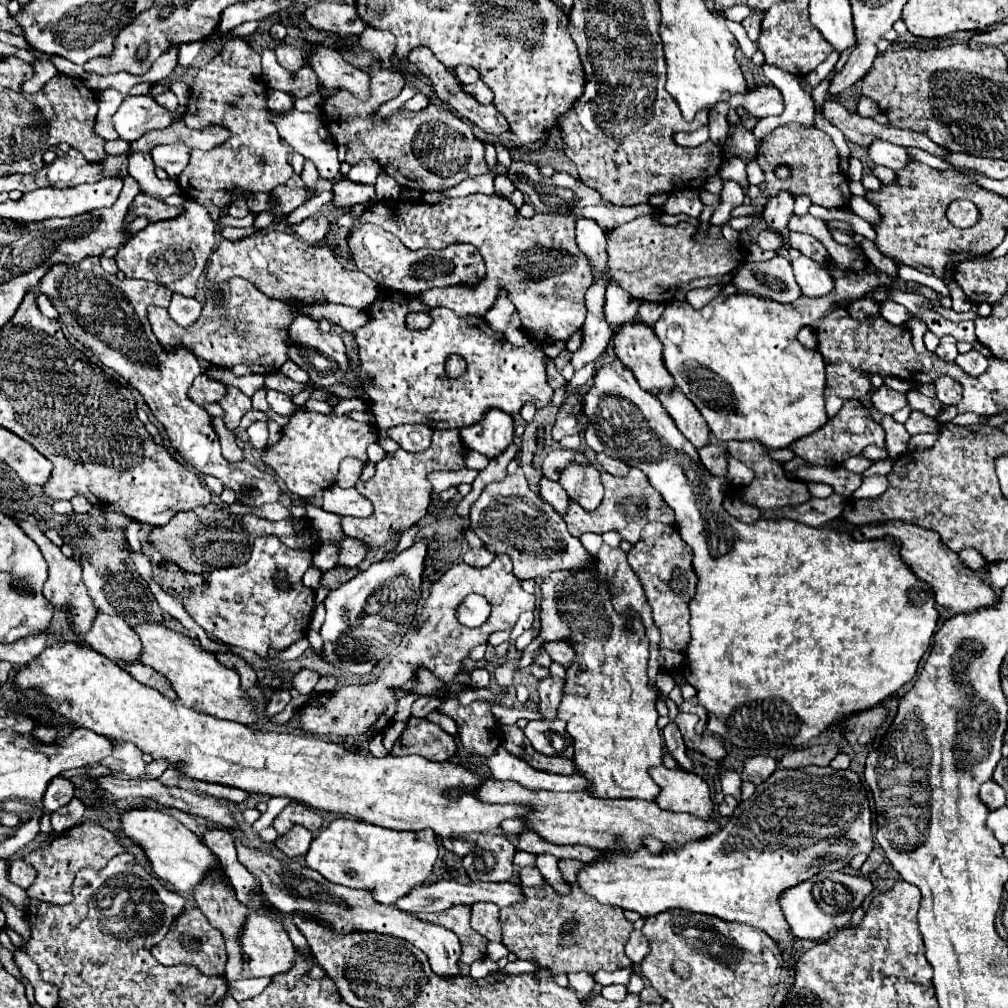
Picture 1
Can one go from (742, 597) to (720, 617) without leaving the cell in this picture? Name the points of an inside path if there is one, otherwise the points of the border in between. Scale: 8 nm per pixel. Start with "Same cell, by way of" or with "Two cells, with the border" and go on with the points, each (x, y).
Same cell, by way of (729, 607)

